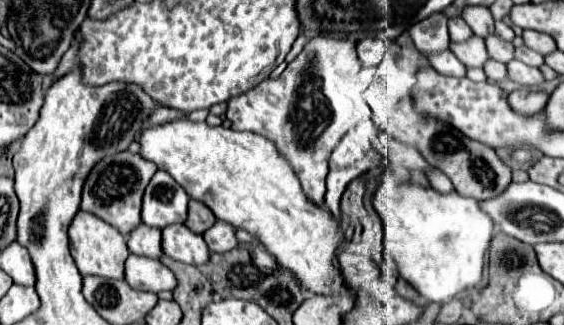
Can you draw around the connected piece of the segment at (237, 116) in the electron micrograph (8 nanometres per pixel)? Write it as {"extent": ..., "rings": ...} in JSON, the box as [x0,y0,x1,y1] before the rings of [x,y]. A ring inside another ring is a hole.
{"extent":[226,38,362,204],"rings":[[[312,38],[276,80],[266,78],[256,88],[228,100],[226,118],[232,122],[232,128],[274,140],[280,152],[294,164],[306,196],[316,204],[324,204],[330,154],[340,138],[356,124],[356,106],[342,98],[348,82],[362,68],[354,46],[350,40]]]}

